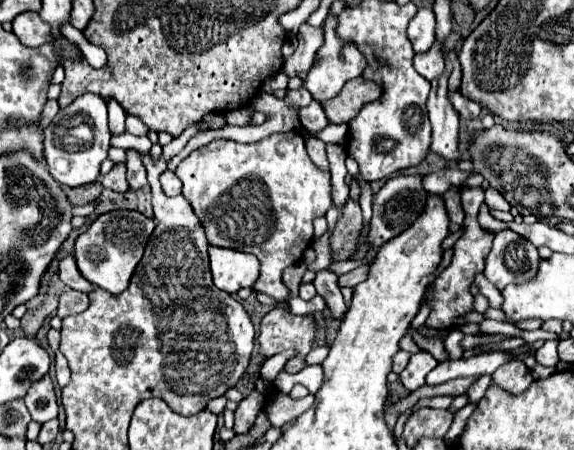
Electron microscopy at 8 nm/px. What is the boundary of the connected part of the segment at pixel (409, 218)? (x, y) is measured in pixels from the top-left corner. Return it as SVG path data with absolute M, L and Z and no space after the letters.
M397 175L391 177L379 193L373 197L373 219L371 229L367 233L367 243L375 249L379 249L383 243L405 231L423 211L425 205L425 189L421 185L421 175Z

